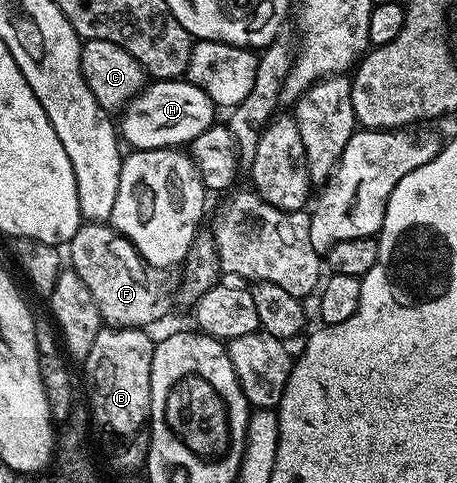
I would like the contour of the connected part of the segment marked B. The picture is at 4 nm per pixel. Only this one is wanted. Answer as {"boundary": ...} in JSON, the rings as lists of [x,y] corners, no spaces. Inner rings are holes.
{"boundary":[[[101,326],[87,359],[82,363],[92,382],[90,410],[95,422],[124,439],[143,436],[152,418],[150,365],[154,361],[156,343],[148,334],[147,330],[138,327]]]}

